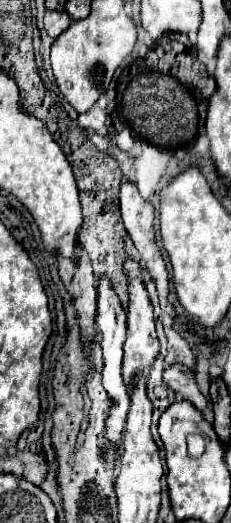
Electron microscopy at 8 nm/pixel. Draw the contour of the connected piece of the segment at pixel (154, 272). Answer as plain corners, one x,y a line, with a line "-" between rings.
121,182
121,192
119,192
119,200
121,200
121,216
123,216
123,222
125,222
125,228
135,244
135,248
141,252
141,260
143,260
143,266
149,270
149,274
153,276
155,284
157,284
157,292
159,292
159,302
161,302
161,310
169,316
175,316
175,308
169,304
169,274
167,274
167,266
165,266
165,260
161,256
161,248
157,246
157,238
155,238
155,208
151,202
143,200
139,190
137,190
137,184
133,182

